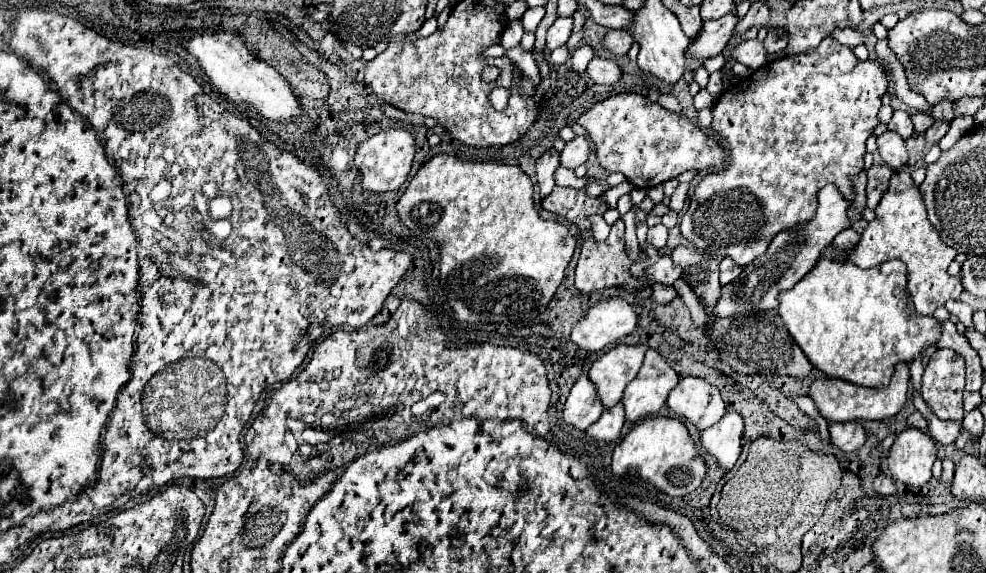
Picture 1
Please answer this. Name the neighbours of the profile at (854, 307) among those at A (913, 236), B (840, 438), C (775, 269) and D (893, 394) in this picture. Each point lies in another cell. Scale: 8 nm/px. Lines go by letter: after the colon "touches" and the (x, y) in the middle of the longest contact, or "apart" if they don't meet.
A: touches (906, 283)
B: apart
C: touches (795, 282)
D: touches (867, 386)

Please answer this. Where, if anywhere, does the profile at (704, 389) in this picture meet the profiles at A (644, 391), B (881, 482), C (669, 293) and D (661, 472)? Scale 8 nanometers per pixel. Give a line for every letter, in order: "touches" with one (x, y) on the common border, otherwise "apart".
A: touches (670, 391)
B: apart
C: apart
D: touches (679, 418)

